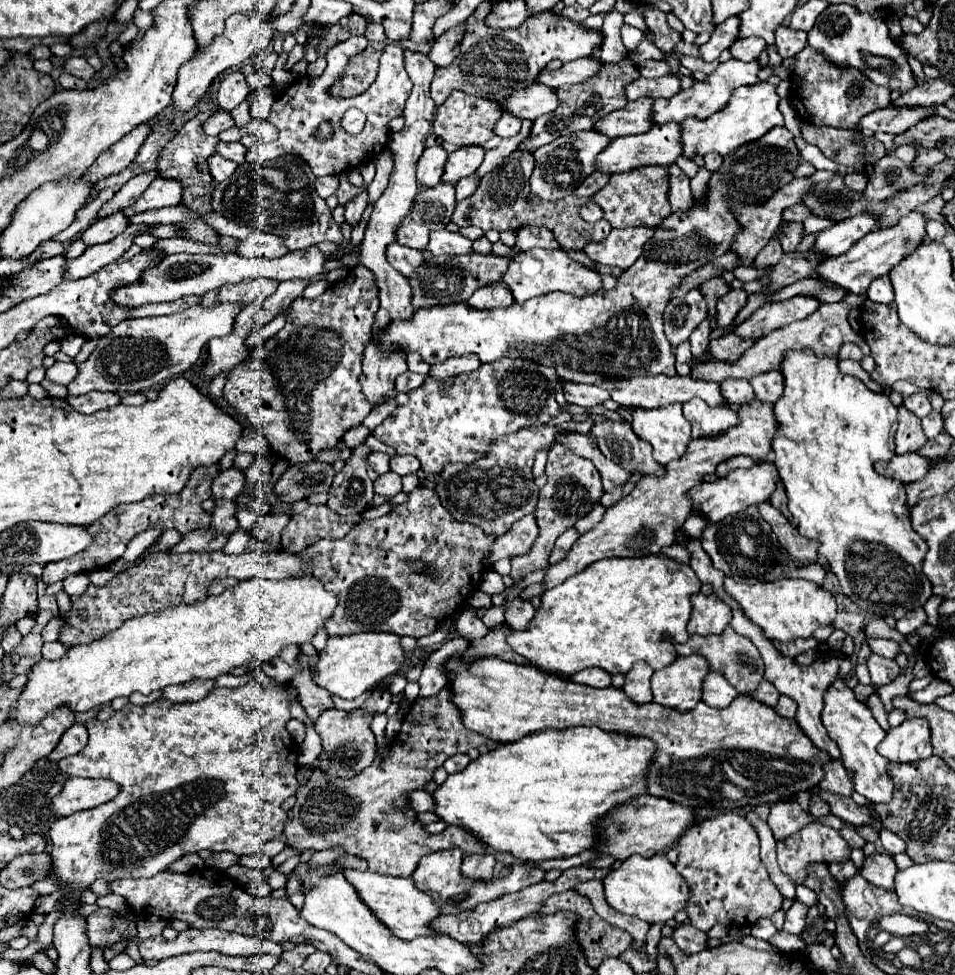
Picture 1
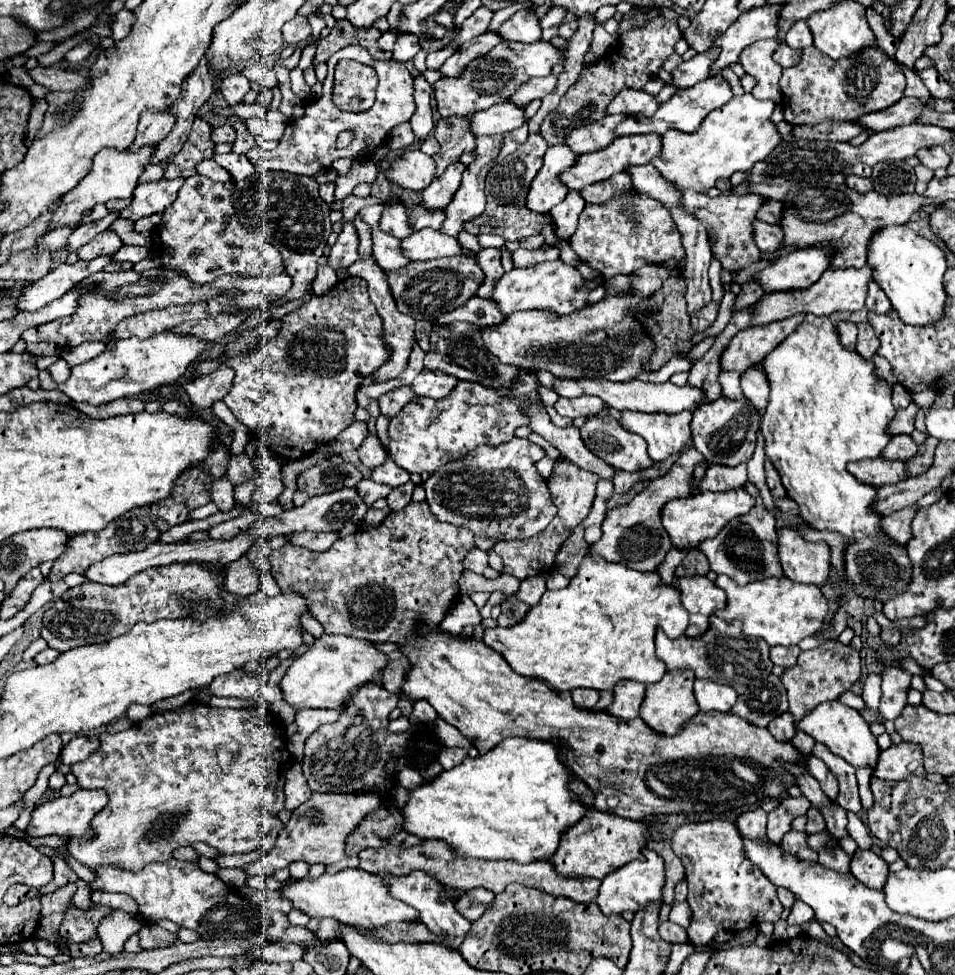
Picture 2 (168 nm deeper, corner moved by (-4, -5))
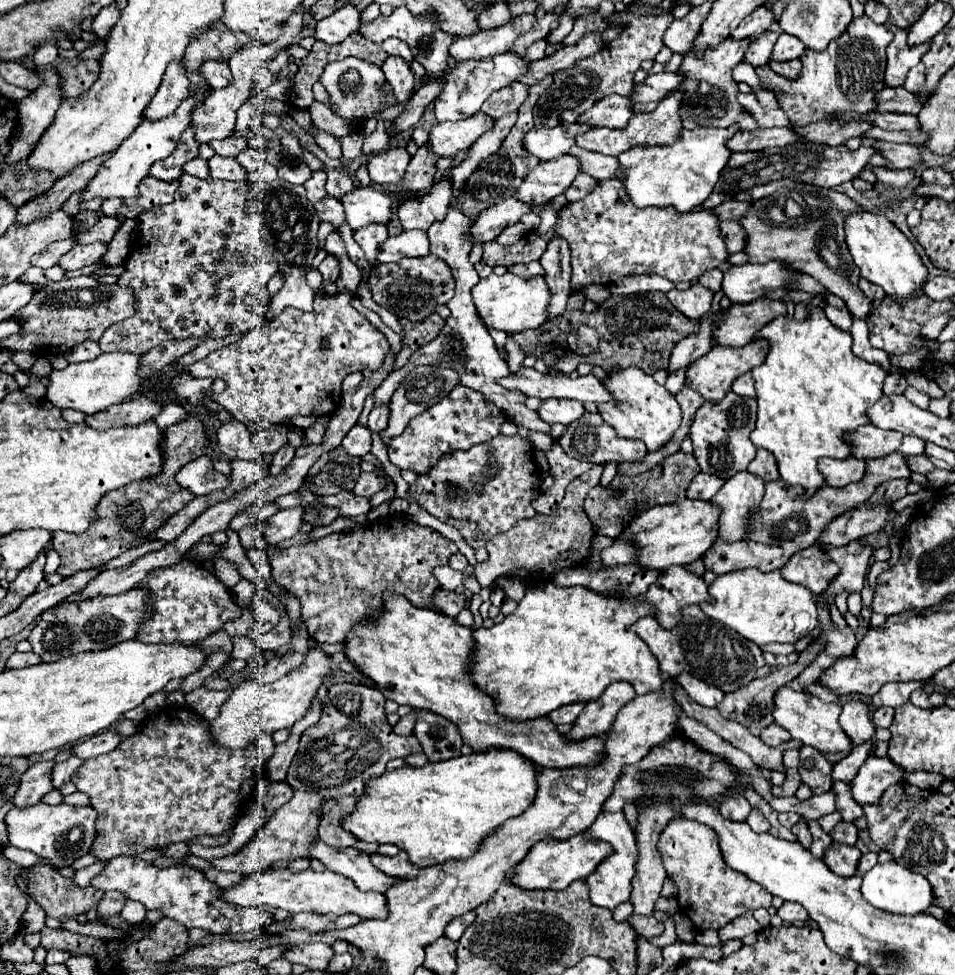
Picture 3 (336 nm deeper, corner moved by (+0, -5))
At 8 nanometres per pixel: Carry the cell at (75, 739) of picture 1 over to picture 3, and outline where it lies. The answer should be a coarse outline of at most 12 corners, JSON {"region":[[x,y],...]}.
{"region":[[100,732],[72,746],[72,754],[86,760],[114,750],[122,736]]}

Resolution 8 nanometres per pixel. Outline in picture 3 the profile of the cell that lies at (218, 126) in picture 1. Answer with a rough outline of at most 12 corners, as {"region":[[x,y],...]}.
{"region":[[232,134],[210,140],[218,156],[236,156],[246,138]]}

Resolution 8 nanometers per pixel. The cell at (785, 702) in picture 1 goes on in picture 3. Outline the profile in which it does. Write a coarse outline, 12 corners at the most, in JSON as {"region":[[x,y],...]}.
{"region":[[778,724],[762,730],[760,740],[768,746],[780,746],[790,740]]}

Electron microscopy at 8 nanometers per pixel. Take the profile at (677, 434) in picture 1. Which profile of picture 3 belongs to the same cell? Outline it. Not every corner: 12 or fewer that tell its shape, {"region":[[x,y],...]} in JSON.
{"region":[[640,368],[610,372],[618,436],[656,452],[682,422],[674,394]]}

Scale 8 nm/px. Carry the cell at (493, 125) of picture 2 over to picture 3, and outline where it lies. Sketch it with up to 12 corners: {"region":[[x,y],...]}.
{"region":[[478,112],[430,128],[432,152],[452,156],[494,126]]}

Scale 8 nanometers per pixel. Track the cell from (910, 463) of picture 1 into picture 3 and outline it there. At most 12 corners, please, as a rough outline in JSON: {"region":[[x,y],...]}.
{"region":[[822,458],[828,486],[842,488],[866,476],[858,458]]}

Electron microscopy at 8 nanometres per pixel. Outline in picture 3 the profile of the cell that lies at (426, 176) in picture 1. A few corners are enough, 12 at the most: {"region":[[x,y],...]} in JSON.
{"region":[[390,148],[368,160],[376,184],[398,184],[412,156]]}

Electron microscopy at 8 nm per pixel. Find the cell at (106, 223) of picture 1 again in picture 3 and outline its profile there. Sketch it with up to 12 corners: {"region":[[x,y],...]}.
{"region":[[106,242],[78,244],[58,264],[78,270],[100,262]]}

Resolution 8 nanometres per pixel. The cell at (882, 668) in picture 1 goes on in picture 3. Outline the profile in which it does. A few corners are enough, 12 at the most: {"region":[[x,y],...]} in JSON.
{"region":[[880,706],[872,718],[878,728],[888,728],[894,708]]}

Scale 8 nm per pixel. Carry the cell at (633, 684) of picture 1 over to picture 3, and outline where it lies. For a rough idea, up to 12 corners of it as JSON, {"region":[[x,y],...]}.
{"region":[[630,682],[610,684],[580,712],[572,740],[604,734],[636,696]]}

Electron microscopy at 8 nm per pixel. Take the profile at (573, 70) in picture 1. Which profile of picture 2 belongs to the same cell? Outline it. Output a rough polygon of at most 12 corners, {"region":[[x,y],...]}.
{"region":[[556,76],[524,82],[508,102],[526,108],[556,86]]}

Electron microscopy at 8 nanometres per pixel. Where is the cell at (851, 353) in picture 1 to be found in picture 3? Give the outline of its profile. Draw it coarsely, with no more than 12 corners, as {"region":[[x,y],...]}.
{"region":[[826,306],[824,314],[836,328],[848,330],[852,316],[848,310]]}

